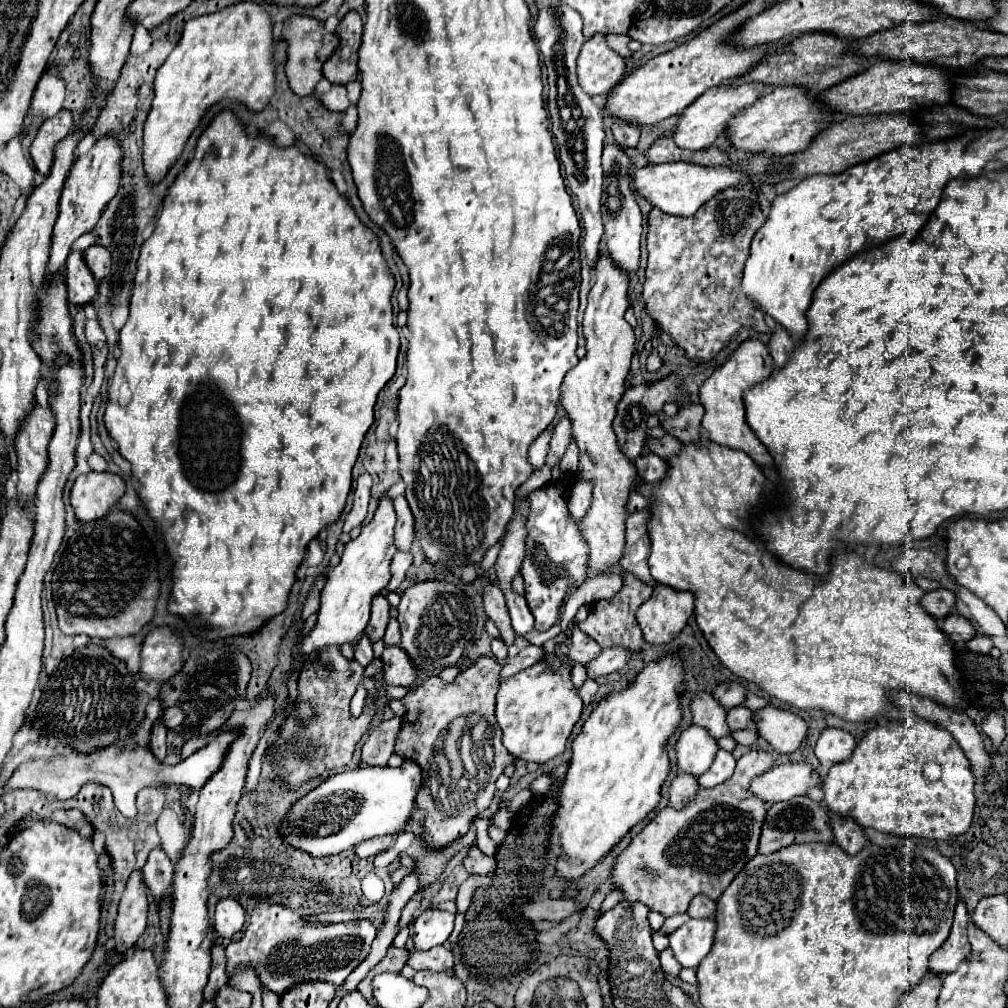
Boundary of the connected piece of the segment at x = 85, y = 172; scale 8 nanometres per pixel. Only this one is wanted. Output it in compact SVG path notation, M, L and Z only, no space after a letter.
M114 138L98 140L84 156L80 156L76 160L76 164L64 184L62 196L60 196L60 214L54 224L54 234L52 234L48 278L64 272L66 258L70 254L74 240L96 226L104 206L116 196L118 186L120 186L120 164L122 164L122 152Z

